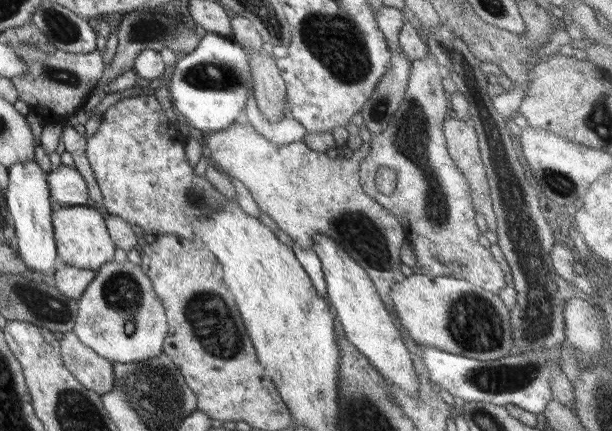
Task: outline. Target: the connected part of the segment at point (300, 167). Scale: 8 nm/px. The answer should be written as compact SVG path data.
M249 122L231 123L223 130L204 135L207 135L205 148L211 160L243 184L258 208L287 233L295 245L311 248L313 235L317 233L333 239L366 272L384 307L393 320L397 320L388 293L393 284L405 278L399 268L405 230L395 216L359 188L359 165L370 152L370 143L362 142L347 160L336 160L324 152L311 150L301 141L275 146Z

